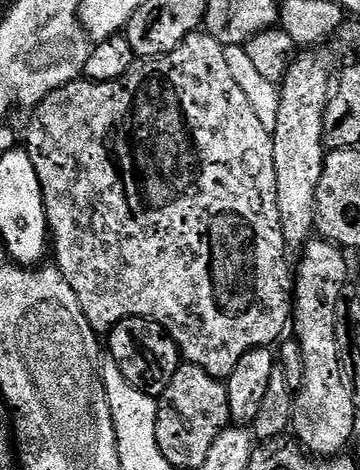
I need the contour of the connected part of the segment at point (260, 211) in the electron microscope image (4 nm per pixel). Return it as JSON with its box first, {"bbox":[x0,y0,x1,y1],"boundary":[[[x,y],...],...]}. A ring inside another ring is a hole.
{"bbox":[26,31,294,379],"boundary":[[[197,31],[190,34],[178,48],[170,51],[165,57],[144,59],[133,65],[129,73],[122,75],[122,79],[114,79],[106,83],[98,83],[97,81],[89,81],[87,79],[71,81],[66,87],[62,87],[50,95],[46,95],[46,99],[36,106],[31,117],[32,122],[28,125],[26,148],[30,155],[30,163],[34,163],[34,171],[38,171],[38,183],[42,187],[42,199],[44,200],[44,210],[46,211],[50,237],[54,242],[54,253],[56,249],[54,264],[57,269],[62,271],[66,283],[70,283],[70,288],[74,290],[74,295],[78,295],[78,303],[82,307],[82,315],[86,315],[90,327],[96,330],[97,334],[107,334],[113,325],[116,325],[127,317],[145,317],[154,323],[158,323],[172,336],[174,343],[180,349],[181,358],[187,364],[202,367],[202,371],[206,371],[210,375],[221,379],[227,379],[232,374],[234,367],[238,367],[242,355],[246,355],[255,349],[275,346],[285,336],[284,328],[286,330],[289,328],[292,319],[294,269],[291,264],[288,266],[290,250],[282,239],[282,219],[278,219],[278,183],[274,175],[274,143],[272,142],[272,134],[266,131],[266,127],[262,127],[262,122],[258,120],[258,114],[250,108],[250,103],[246,100],[245,93],[238,88],[238,82],[233,79],[230,70],[228,70],[224,46],[219,41],[212,38],[207,31]]]}

